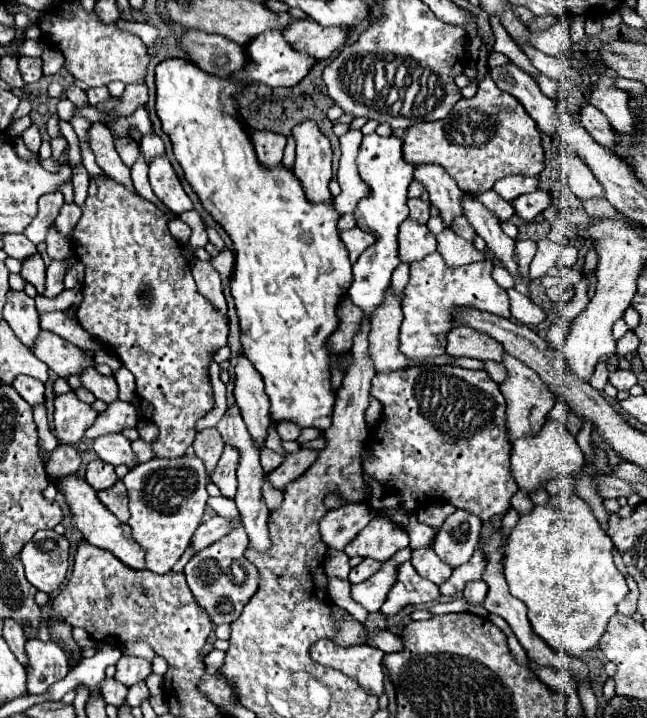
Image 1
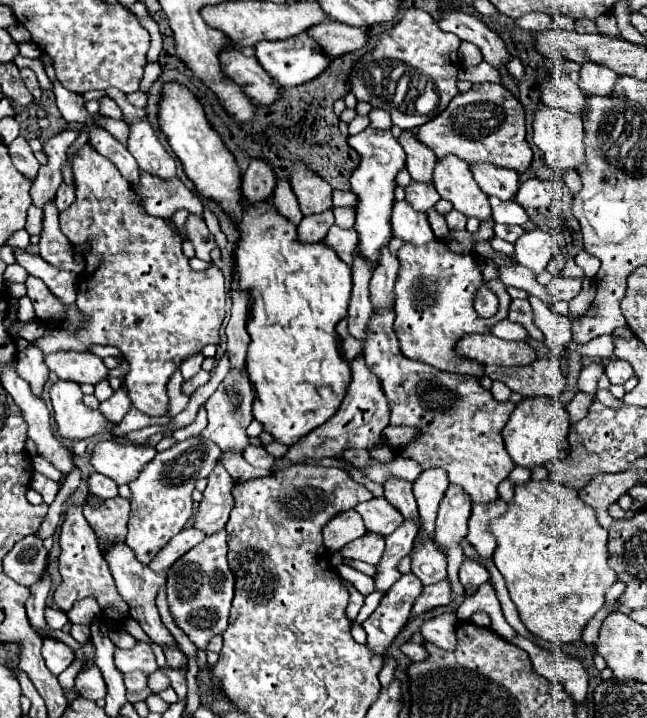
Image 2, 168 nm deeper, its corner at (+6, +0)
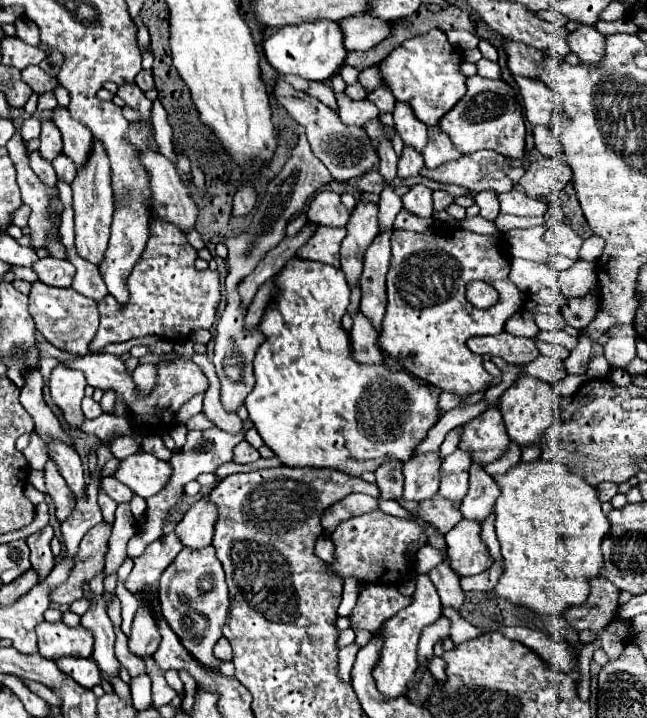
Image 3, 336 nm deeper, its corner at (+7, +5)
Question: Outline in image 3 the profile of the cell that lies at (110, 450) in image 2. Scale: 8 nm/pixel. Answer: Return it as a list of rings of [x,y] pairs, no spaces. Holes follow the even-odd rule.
[[[141,451],[121,461],[115,479],[127,485],[135,495],[149,499],[165,487],[165,481],[169,481],[169,473],[173,473],[173,469],[169,469],[169,463]]]

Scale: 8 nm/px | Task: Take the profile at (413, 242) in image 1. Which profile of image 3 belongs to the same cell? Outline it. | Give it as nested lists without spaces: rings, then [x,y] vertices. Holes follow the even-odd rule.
[[[413,185],[407,195],[403,195],[403,207],[419,217],[431,217],[433,213],[433,199],[431,189],[425,185]]]

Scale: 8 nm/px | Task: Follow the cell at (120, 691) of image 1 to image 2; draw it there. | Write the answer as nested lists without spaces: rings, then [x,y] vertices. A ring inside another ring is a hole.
[[[88,666],[88,670],[80,672],[76,676],[76,690],[78,694],[82,694],[88,700],[100,700],[106,696],[106,684],[104,678],[100,674],[100,670],[96,666]]]

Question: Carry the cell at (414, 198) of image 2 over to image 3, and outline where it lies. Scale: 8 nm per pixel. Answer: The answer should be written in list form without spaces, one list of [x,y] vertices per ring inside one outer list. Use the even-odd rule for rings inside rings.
[[[407,145],[403,147],[403,153],[399,157],[399,165],[397,165],[397,175],[399,177],[415,177],[419,175],[419,171],[423,169],[423,157],[421,153],[417,153],[415,149],[409,149]]]

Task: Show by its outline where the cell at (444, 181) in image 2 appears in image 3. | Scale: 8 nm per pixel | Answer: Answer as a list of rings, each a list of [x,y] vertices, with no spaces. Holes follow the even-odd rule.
[[[429,127],[427,133],[429,133],[429,141],[423,149],[423,159],[429,169],[435,169],[435,167],[443,165],[445,161],[453,161],[453,159],[461,157],[461,153],[453,147],[447,133],[441,133],[441,129],[437,129],[437,127]]]

